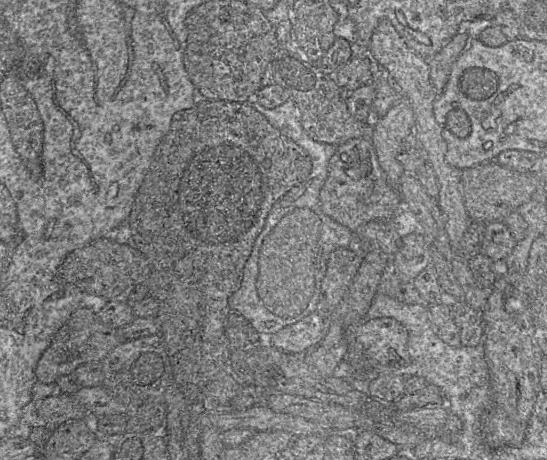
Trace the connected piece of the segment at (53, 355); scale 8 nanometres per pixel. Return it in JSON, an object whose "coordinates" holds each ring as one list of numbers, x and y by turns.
{"coordinates":[[80,307,56,332,40,357,35,369,37,380,44,384,55,383,60,376,73,373,80,365,101,362,116,346,126,340,117,329,104,324,93,310]]}

